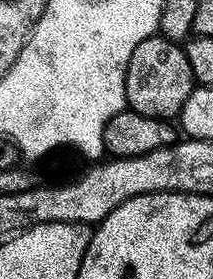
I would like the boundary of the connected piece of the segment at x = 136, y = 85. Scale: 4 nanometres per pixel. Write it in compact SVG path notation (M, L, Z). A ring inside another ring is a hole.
M155 33L140 41L136 49L132 49L132 57L128 57L126 62L126 106L129 110L144 117L173 120L181 116L184 101L188 101L195 86L185 46L175 40Z

